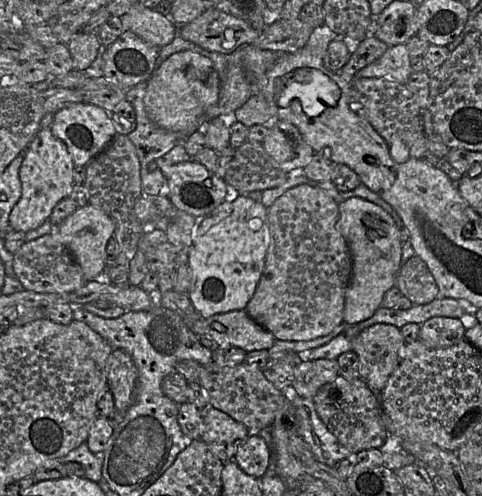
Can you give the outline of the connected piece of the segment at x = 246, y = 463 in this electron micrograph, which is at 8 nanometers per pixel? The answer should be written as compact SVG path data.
M249 434L237 448L233 460L241 470L260 479L272 462L272 451L260 434Z

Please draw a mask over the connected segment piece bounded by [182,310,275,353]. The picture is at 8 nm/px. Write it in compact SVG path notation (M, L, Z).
M196 310L182 317L196 335L211 337L221 348L236 346L247 353L270 349L275 341L272 333L257 324L245 310L235 310L204 318Z

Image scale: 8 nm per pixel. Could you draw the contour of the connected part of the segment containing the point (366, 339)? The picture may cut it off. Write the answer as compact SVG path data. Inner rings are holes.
M374 324L351 339L351 351L358 356L360 379L374 393L386 386L404 344L400 329L391 324Z

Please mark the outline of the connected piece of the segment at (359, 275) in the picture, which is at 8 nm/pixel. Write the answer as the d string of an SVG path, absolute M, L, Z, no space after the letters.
M357 197L339 203L339 231L351 253L351 279L345 293L343 323L356 325L370 318L381 307L384 294L394 287L402 255L402 241L389 213Z

